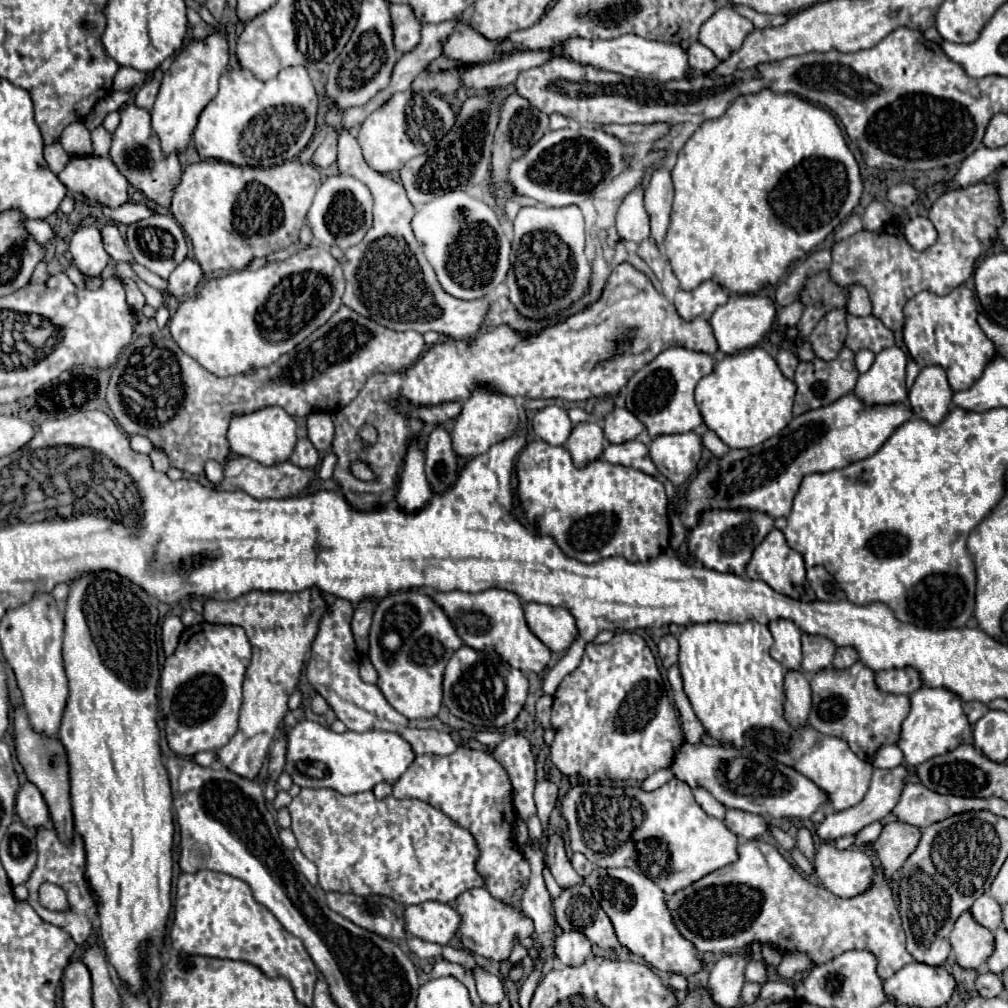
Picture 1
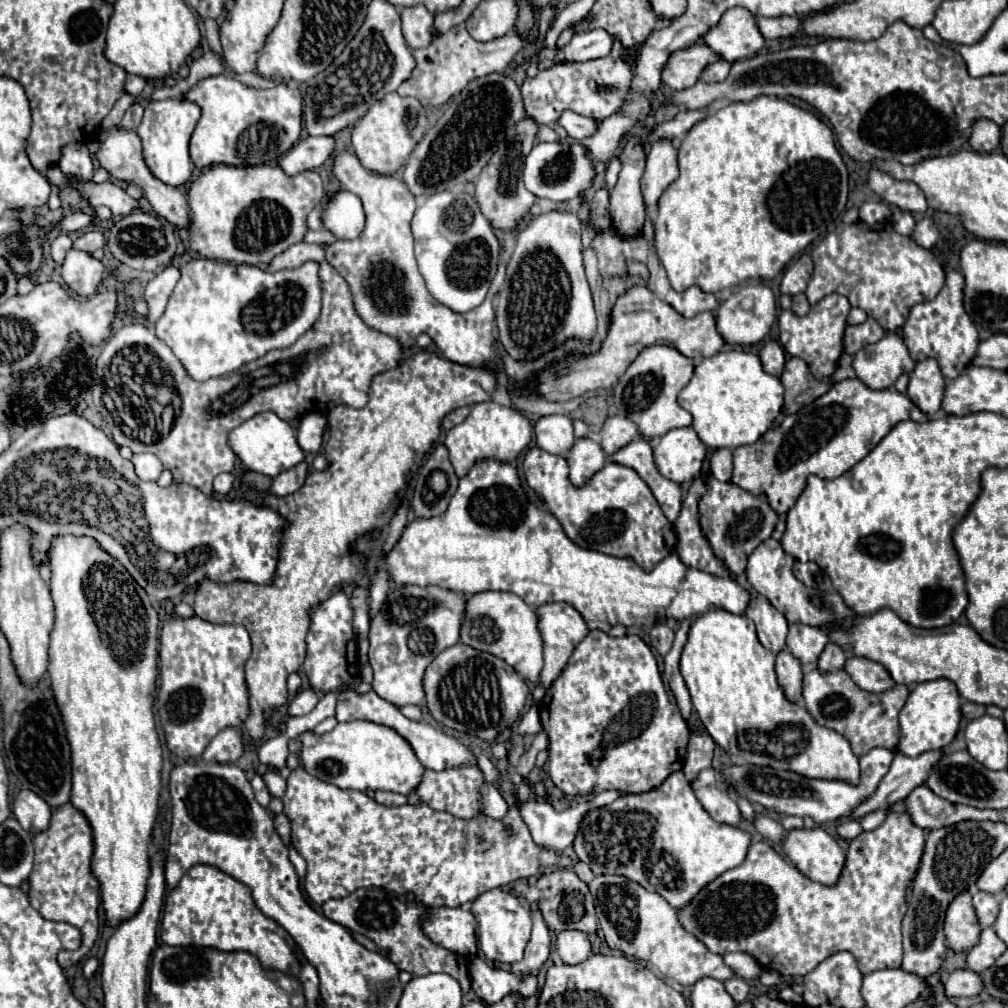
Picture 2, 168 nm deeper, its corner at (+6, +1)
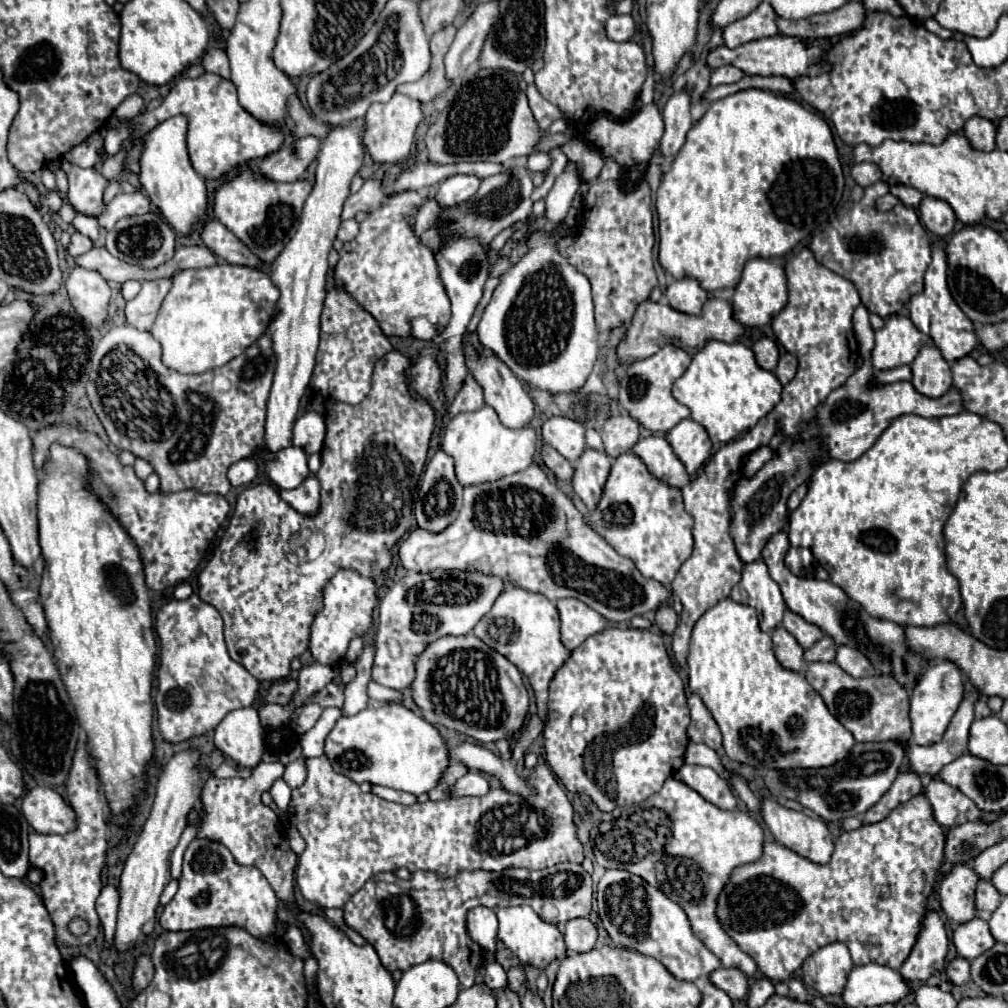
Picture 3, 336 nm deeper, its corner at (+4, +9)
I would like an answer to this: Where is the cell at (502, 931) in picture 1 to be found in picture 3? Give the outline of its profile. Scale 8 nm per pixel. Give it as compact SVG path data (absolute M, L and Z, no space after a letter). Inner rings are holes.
M527 905L505 907L505 909L495 907L495 913L499 919L499 939L519 957L521 963L543 971L551 961L555 961L559 957L559 939L561 939L561 957L563 957L563 951L565 951L563 933L559 933L557 925L545 923L531 907L527 907Z

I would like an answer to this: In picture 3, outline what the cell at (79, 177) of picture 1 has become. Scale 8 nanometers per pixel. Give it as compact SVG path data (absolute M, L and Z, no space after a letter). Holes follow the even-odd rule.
M131 193L131 195L117 195L111 199L105 207L105 213L99 217L99 225L111 231L115 223L123 217L137 217L149 213L149 199L143 193Z

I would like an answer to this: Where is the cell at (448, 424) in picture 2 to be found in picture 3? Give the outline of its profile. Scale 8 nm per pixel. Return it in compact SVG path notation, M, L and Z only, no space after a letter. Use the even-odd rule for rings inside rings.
M467 373L467 379L463 383L463 389L459 391L459 395L455 397L453 401L453 407L451 407L451 417L457 415L459 411L477 411L485 405L485 399L483 399L483 387L481 383L475 381L475 377L471 373Z

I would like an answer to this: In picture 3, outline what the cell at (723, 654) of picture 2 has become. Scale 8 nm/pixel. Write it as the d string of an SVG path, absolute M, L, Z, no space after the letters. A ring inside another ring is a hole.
M723 599L695 623L689 655L689 689L699 695L717 721L723 733L723 747L729 759L751 765L755 769L811 769L829 767L843 759L855 739L853 735L829 713L823 697L809 685L803 673L785 669L773 653L771 635L761 631L757 621L757 611L749 605L735 603L733 599Z

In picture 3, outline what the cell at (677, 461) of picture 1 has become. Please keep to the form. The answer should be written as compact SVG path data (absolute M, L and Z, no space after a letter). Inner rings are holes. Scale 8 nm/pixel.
M683 419L667 433L667 441L673 447L675 455L683 461L689 475L697 475L705 461L711 457L711 439L703 425L693 419Z

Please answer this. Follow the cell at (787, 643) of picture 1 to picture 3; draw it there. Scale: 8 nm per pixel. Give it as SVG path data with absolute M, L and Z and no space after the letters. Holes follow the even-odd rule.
M751 561L743 565L741 581L731 589L731 599L755 607L759 625L767 633L781 625L783 613L787 609L779 585L769 577L767 565L763 561Z

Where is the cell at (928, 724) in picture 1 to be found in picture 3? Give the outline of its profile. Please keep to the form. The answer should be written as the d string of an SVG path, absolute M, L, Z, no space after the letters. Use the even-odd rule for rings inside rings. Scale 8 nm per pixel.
M937 661L931 665L915 689L911 691L911 729L913 729L913 743L917 745L933 745L941 741L951 717L955 715L961 699L963 699L963 677L959 667L953 661Z

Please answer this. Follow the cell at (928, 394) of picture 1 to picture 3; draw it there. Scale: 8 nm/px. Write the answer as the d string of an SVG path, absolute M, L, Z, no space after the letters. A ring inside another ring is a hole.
M935 345L921 347L919 355L911 363L911 371L913 371L911 383L921 395L941 397L953 385L951 367Z

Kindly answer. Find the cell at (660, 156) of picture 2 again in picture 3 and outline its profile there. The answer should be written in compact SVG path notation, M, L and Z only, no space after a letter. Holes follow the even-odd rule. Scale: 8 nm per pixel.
M687 89L673 93L663 109L663 121L665 121L665 133L659 143L663 163L671 163L673 157L679 153L679 149L685 143L685 135L691 129L691 93Z

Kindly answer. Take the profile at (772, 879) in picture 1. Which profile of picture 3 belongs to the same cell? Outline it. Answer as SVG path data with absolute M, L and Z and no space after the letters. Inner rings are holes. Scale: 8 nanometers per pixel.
M921 793L891 811L887 819L841 833L835 841L835 851L825 865L817 865L779 843L765 843L759 861L735 869L731 883L727 883L723 895L719 895L717 915L723 929L773 983L789 979L807 955L829 941L845 943L855 965L877 963L897 971L909 957L923 927L927 897L931 895L943 865L943 847L943 829L933 817L931 803Z

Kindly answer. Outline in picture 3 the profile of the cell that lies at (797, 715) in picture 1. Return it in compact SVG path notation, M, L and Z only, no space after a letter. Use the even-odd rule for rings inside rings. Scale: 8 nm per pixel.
M777 627L773 629L771 639L779 663L791 671L799 671L803 665L803 647L795 641L795 637L785 627Z

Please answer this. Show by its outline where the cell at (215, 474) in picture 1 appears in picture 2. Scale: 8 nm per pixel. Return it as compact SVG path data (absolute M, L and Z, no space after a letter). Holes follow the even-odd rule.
M221 473L221 475L217 475L215 481L213 481L213 489L215 489L215 493L219 493L219 495L227 495L227 493L233 489L233 481L235 481L235 477L233 477L231 473Z

